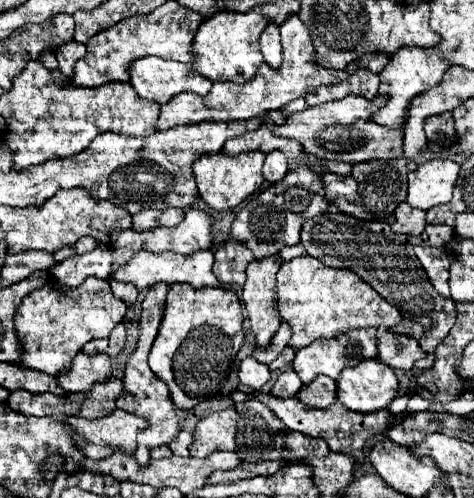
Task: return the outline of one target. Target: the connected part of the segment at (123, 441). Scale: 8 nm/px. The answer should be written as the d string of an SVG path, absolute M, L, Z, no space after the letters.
M115 410L99 420L67 418L67 424L75 432L73 440L79 450L93 460L103 460L115 450L133 454L137 448L137 432L147 428L145 418L137 418L123 410Z

